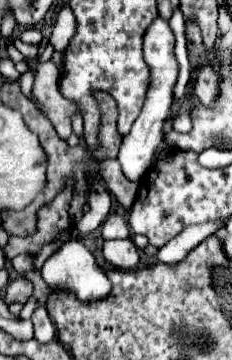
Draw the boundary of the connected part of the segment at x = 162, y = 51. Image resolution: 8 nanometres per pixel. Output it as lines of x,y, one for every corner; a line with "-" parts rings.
156,16
154,22
146,28
144,50
142,50
144,62
150,68
150,86
146,92
146,102
144,102
142,112
136,118
130,134
124,138
120,154
118,154
118,162
122,166
122,172
130,182
138,182
142,178
142,174
148,170
158,146
162,144
162,136
164,136
162,128
164,128
164,120
170,114
170,106
174,102
174,86
178,80
178,62
174,56
174,44
176,44
176,38
174,38
170,24
166,20
162,20
160,16

